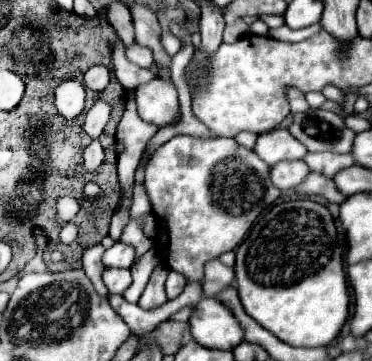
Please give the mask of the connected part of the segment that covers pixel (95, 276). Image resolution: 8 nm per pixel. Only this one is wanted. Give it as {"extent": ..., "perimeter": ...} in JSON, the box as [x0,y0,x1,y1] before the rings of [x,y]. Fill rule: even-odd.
{"extent":[83,246,107,296],"perimeter":[[[91,246],[85,250],[83,254],[83,270],[87,274],[87,278],[93,282],[97,294],[107,296],[105,294],[105,284],[101,280],[101,272],[103,272],[103,264],[101,264],[101,256],[103,256],[103,246]]]}

